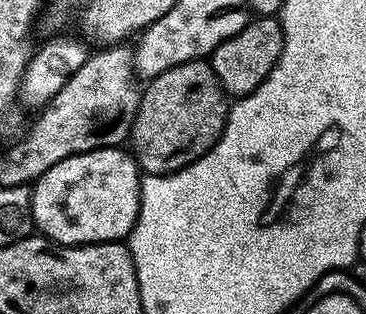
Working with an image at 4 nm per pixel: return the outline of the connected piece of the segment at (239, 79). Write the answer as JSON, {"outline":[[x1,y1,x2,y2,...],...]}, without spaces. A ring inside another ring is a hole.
{"outline":[[256,16,249,19,248,24,242,26,242,30,238,30,238,34,234,34,234,38,226,38,226,42,219,44,210,57,214,74,224,88,225,93,229,97,239,98,241,96,248,96,254,90,258,90,258,86,262,86,262,82,270,74,270,70,274,70,274,66,282,54,283,45,284,31,276,16]]}

